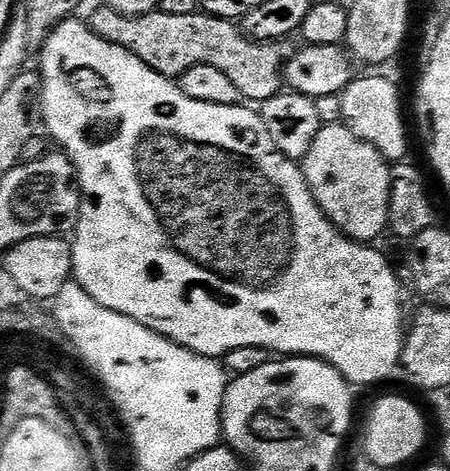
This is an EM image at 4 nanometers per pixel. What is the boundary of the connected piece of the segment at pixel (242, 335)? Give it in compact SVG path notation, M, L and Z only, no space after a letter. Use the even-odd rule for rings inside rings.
M66 18L58 23L38 51L42 127L51 142L55 146L57 143L60 146L57 148L72 162L80 188L80 218L74 228L76 236L70 239L74 282L82 285L98 305L146 323L151 331L199 355L222 357L234 349L261 347L280 357L320 359L338 369L352 385L380 383L398 371L406 331L403 326L400 328L400 279L395 269L382 252L375 251L375 246L346 238L325 217L310 193L303 170L274 145L274 137L270 137L270 129L266 129L259 110L252 108L251 111L248 105L210 105L186 97L173 80L150 69L150 65L122 49L122 45L98 37L85 20L83 23L78 18Z

